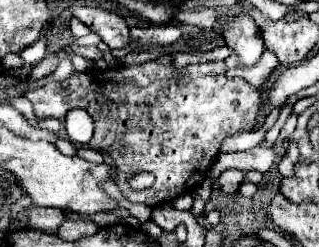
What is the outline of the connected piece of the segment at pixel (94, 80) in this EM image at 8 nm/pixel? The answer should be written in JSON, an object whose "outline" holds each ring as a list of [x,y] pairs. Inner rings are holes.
{"outline":[[[173,54],[159,56],[143,64],[117,64],[105,70],[91,68],[85,72],[73,72],[63,82],[25,90],[23,96],[33,102],[37,118],[57,118],[61,122],[61,132],[65,132],[65,114],[73,108],[83,108],[95,122],[95,134],[89,142],[89,148],[99,150],[101,138],[101,150],[113,158],[115,180],[121,188],[121,194],[129,202],[147,204],[149,208],[173,202],[173,198],[193,192],[213,166],[221,142],[235,132],[253,130],[261,106],[259,90],[243,78],[227,78],[223,62],[191,64],[183,70],[177,70],[173,66]],[[137,172],[151,172],[155,176],[155,184],[143,192],[131,190],[127,180]]]}

